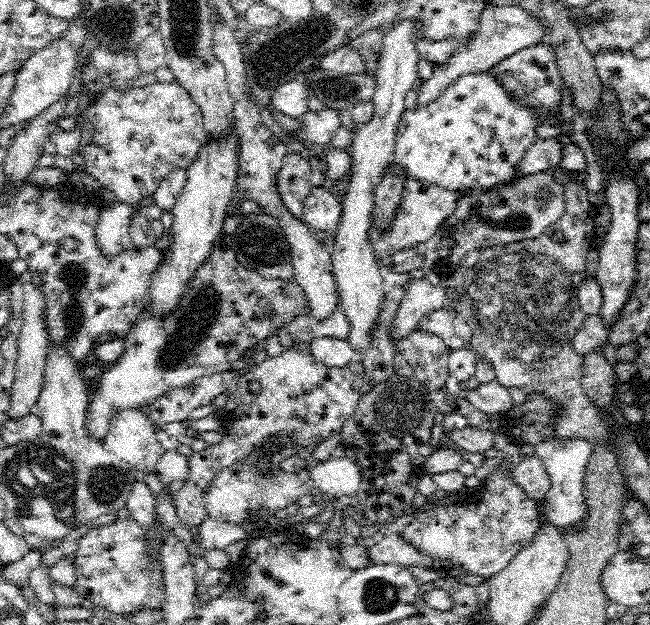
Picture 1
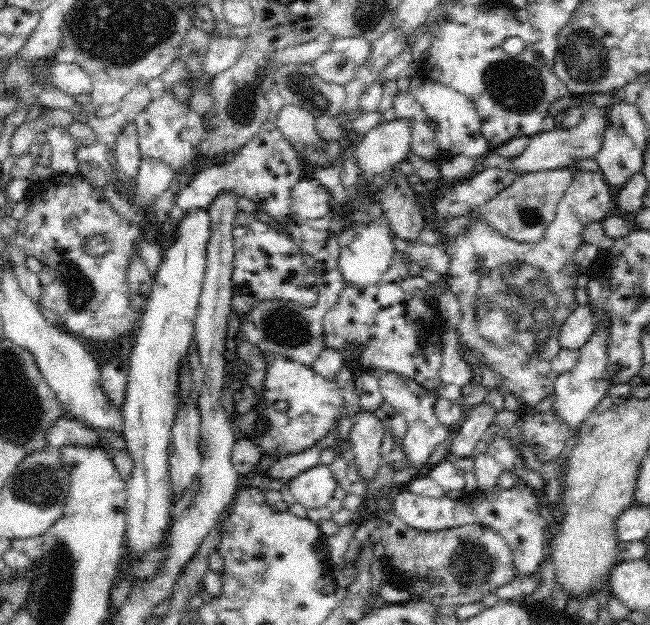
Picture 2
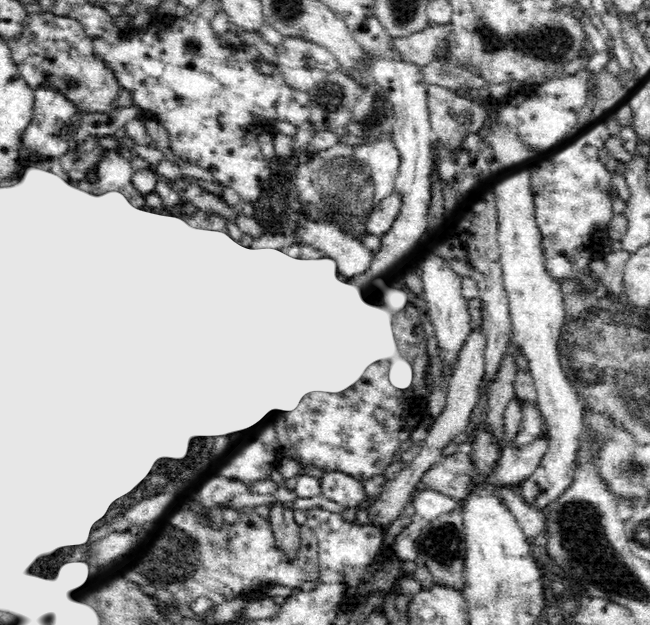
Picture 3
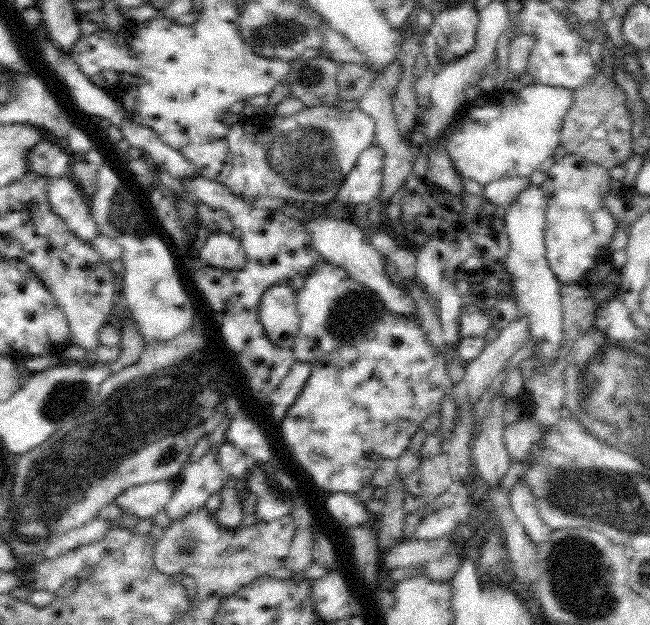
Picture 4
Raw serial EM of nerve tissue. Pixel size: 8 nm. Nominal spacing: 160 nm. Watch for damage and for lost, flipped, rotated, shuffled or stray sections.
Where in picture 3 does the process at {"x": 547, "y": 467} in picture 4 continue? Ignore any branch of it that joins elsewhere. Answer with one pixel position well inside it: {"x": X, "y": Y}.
{"x": 628, "y": 470}

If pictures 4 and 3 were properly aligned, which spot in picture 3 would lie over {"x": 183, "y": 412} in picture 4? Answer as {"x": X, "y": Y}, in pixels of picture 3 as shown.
{"x": 179, "y": 464}

